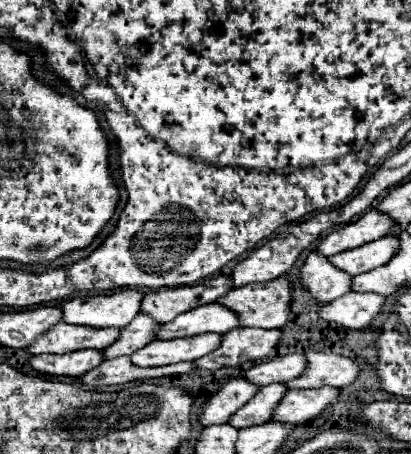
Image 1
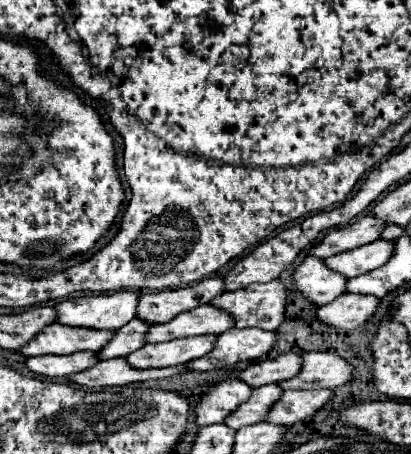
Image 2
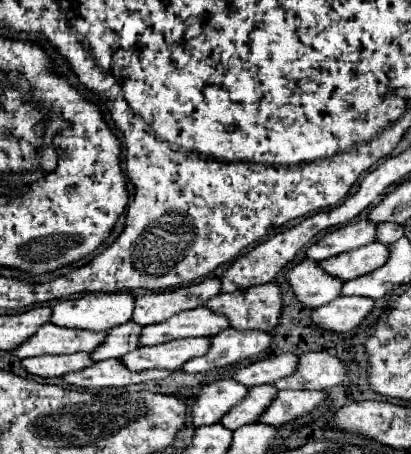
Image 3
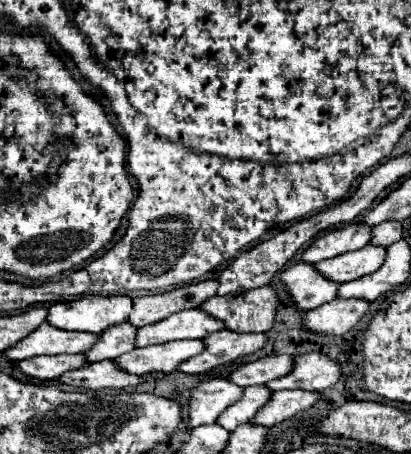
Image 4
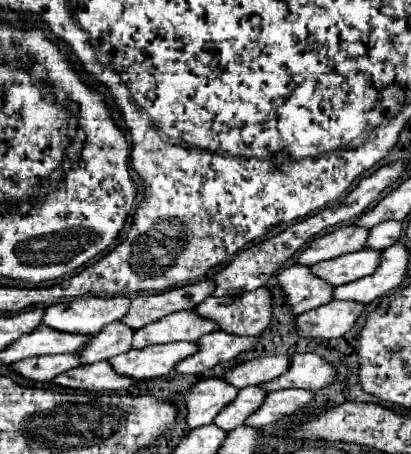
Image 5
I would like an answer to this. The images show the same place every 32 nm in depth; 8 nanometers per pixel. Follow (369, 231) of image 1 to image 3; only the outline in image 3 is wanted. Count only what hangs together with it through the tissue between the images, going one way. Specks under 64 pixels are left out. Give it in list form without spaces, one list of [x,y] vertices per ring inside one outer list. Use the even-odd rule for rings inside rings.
[[[362,218],[358,222],[336,228],[332,232],[324,234],[322,240],[312,244],[306,250],[306,258],[320,262],[320,260],[326,260],[330,256],[336,256],[336,254],[342,254],[348,250],[356,250],[356,248],[376,240],[376,228],[378,228],[378,224],[368,220],[368,218]]]

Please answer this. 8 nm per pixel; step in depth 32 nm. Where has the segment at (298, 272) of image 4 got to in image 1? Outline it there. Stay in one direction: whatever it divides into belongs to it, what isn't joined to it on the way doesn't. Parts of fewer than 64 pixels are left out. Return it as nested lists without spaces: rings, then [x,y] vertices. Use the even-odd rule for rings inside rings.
[[[310,252],[306,264],[302,266],[300,282],[318,302],[332,302],[352,290],[352,276],[348,272],[340,272],[340,268],[332,266],[326,256],[318,252]]]

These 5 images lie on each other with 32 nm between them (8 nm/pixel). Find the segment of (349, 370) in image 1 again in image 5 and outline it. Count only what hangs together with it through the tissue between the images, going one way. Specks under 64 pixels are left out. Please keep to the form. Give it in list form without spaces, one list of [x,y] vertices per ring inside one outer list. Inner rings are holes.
[[[294,354],[290,360],[290,368],[286,374],[278,376],[262,384],[264,390],[284,390],[284,388],[302,388],[310,392],[318,392],[330,384],[334,384],[338,370],[334,364],[324,360],[318,354]]]

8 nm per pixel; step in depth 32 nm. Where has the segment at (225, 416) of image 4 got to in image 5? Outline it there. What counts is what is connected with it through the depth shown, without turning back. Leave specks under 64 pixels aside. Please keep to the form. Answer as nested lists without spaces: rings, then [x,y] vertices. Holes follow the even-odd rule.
[[[246,386],[240,390],[238,398],[228,404],[214,420],[216,426],[220,426],[222,430],[230,432],[232,428],[244,424],[244,420],[248,416],[252,416],[252,412],[256,412],[260,408],[260,404],[264,404],[268,392],[264,392],[260,386]]]

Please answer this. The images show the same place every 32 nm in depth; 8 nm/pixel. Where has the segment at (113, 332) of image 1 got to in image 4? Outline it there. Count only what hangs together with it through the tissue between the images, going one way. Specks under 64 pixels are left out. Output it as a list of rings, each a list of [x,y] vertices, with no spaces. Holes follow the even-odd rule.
[[[42,324],[36,332],[20,340],[20,344],[6,350],[4,356],[8,360],[24,360],[42,354],[76,354],[88,352],[94,342],[96,336],[92,336],[92,332],[64,332],[50,324]]]

